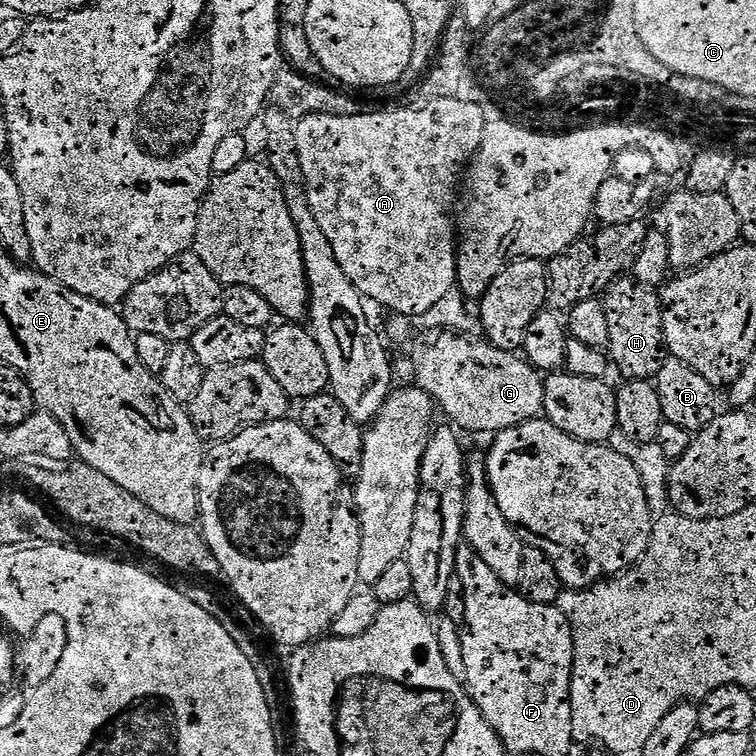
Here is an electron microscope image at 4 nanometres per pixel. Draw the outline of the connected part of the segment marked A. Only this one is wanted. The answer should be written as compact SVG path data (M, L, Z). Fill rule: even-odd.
M454 97L428 98L424 102L425 104L420 104L417 108L392 108L389 112L371 110L358 117L331 117L330 114L312 113L308 117L295 121L298 154L302 158L304 192L308 196L310 210L314 210L314 218L318 218L322 230L326 230L326 238L330 238L330 246L334 246L334 258L338 258L342 270L346 270L346 278L354 282L361 296L369 301L377 300L382 307L397 312L395 315L400 318L409 318L408 316L423 318L428 310L433 309L447 293L457 287L458 228L454 223L454 213L458 208L458 189L461 187L466 169L472 163L472 157L480 149L486 123L484 108L474 102L459 101Z

